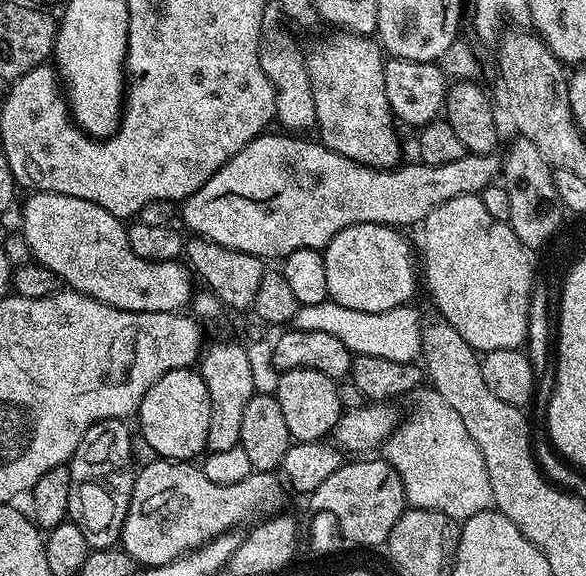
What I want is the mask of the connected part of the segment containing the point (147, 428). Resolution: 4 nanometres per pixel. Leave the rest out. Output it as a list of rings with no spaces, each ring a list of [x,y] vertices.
[[[189,367],[164,373],[164,377],[148,389],[136,412],[141,439],[152,445],[155,456],[166,461],[194,461],[206,451],[209,416],[208,389],[201,374]]]

